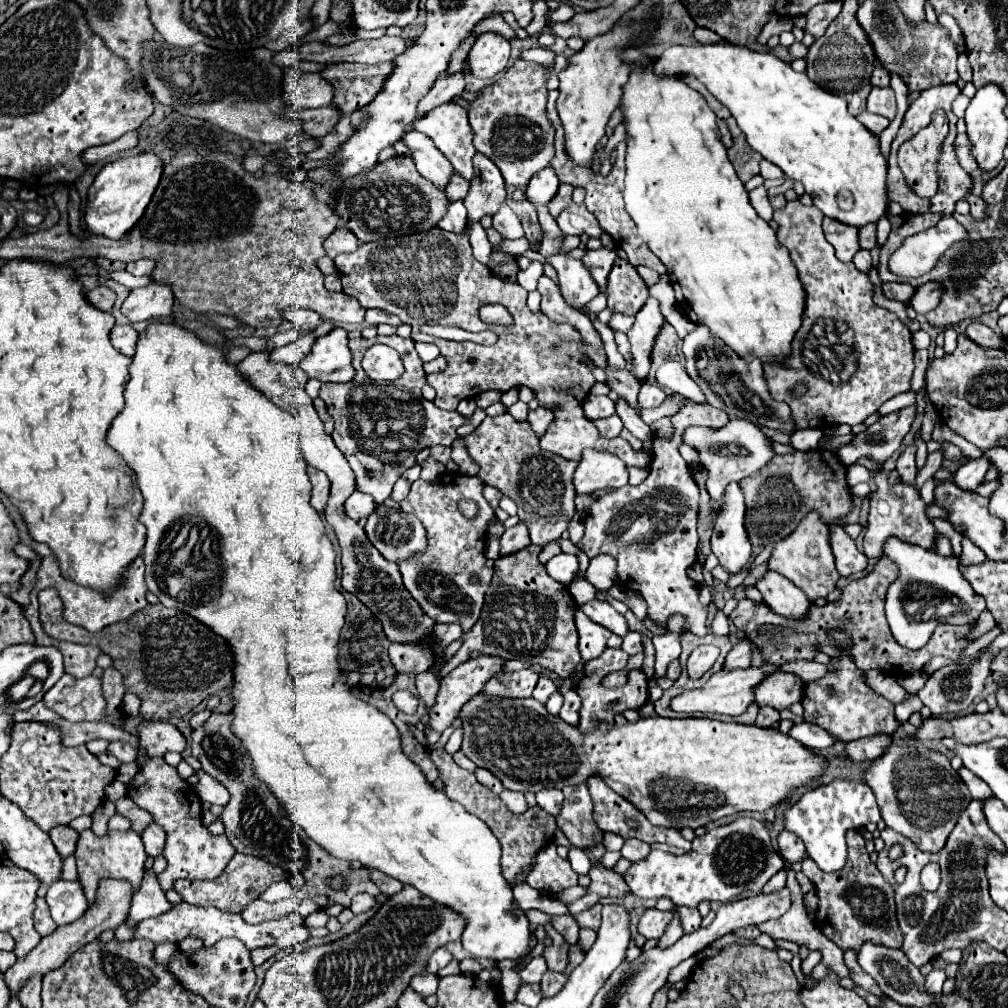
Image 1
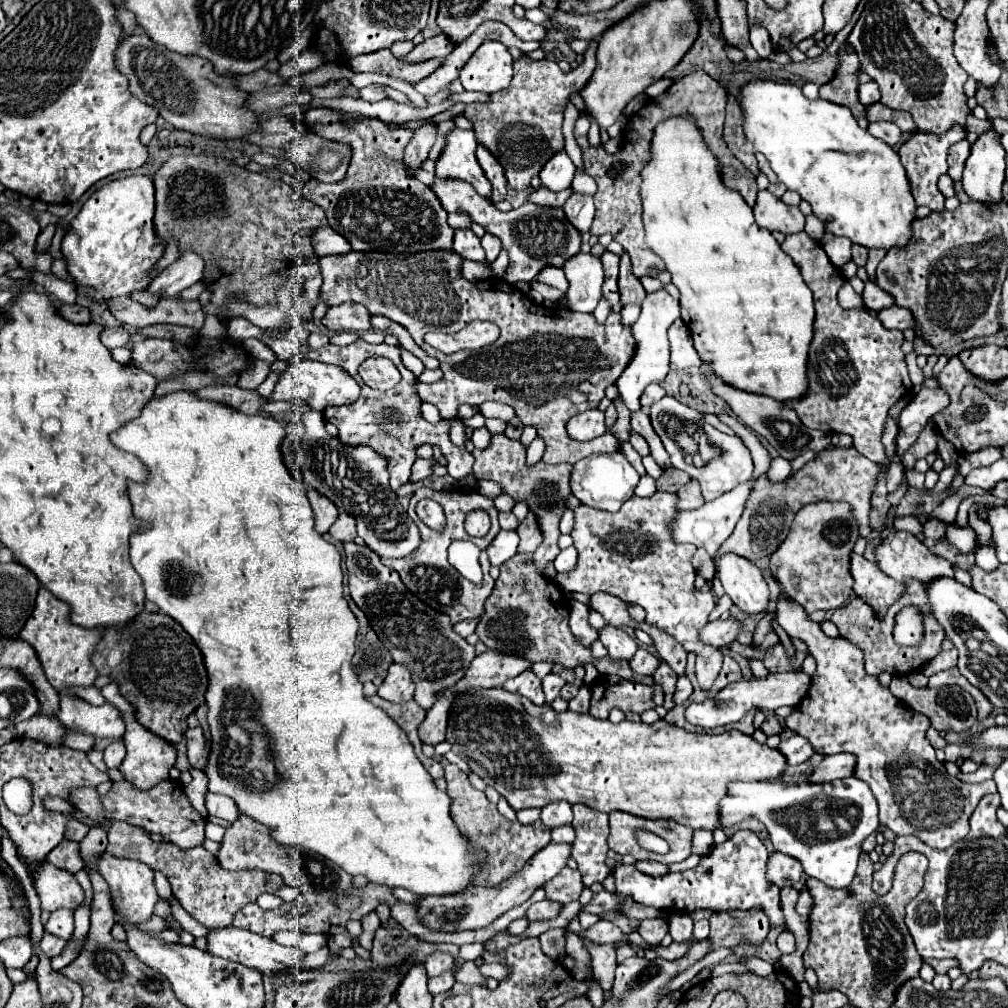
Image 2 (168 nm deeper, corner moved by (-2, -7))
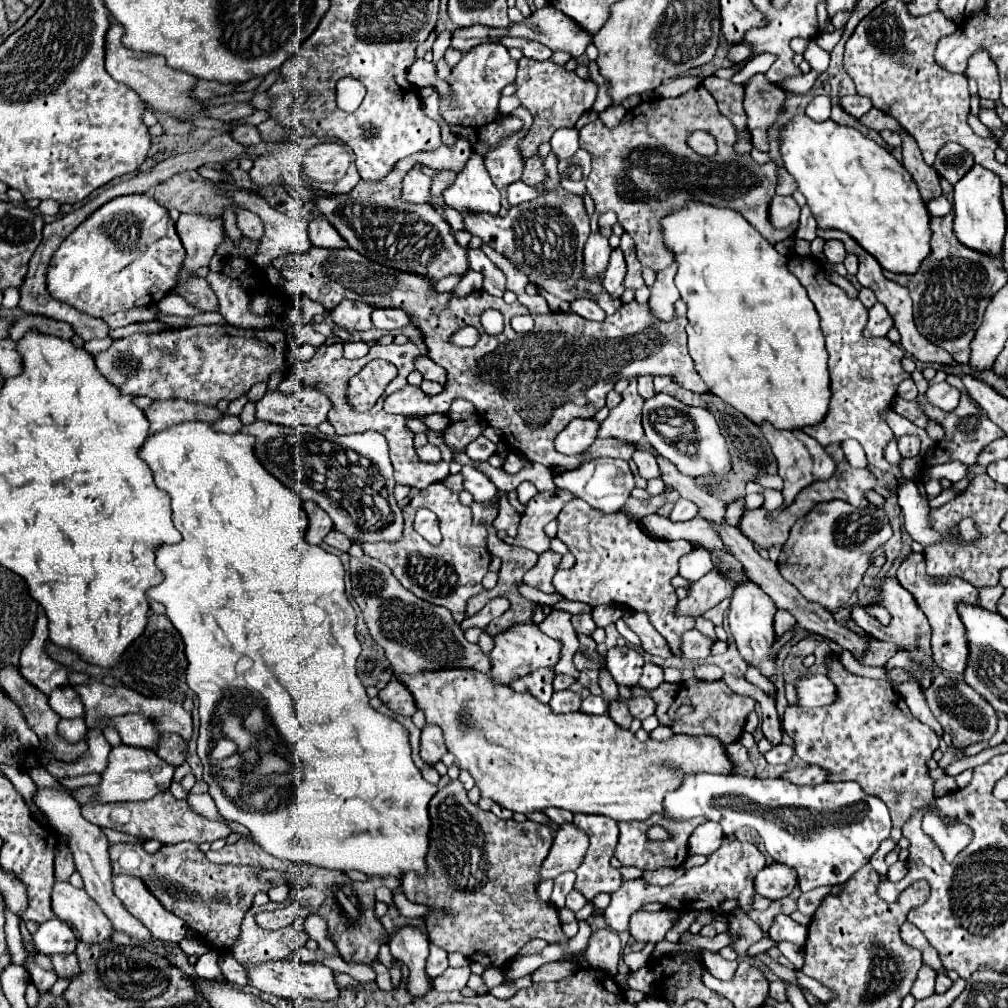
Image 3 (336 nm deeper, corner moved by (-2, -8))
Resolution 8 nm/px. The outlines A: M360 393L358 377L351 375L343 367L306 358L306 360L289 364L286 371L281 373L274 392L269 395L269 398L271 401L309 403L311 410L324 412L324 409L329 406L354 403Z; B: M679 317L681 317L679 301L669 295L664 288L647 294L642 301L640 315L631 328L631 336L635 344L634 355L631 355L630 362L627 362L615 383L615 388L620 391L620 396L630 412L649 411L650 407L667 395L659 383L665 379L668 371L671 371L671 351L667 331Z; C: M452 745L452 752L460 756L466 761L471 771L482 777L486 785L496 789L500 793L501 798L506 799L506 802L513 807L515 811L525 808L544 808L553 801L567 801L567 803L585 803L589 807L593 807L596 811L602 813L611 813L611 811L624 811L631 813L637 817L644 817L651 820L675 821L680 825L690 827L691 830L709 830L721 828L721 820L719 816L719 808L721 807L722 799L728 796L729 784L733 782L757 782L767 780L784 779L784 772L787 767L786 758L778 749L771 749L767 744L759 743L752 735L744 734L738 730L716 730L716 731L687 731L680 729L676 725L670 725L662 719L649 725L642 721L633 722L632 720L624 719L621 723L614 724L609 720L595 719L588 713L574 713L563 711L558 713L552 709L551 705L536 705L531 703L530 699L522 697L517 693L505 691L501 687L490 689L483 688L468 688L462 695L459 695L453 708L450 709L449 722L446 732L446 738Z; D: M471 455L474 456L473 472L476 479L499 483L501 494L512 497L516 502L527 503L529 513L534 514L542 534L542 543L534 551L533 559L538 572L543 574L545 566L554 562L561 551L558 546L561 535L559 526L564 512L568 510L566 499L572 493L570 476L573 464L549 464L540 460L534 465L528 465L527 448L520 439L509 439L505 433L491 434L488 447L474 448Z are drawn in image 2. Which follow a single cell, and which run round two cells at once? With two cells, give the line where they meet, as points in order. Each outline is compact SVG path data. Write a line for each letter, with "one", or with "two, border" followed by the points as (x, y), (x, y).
A: one
B: two, border (658, 384), (650, 383), (643, 390), (639, 396), (641, 409)
C: one
D: one

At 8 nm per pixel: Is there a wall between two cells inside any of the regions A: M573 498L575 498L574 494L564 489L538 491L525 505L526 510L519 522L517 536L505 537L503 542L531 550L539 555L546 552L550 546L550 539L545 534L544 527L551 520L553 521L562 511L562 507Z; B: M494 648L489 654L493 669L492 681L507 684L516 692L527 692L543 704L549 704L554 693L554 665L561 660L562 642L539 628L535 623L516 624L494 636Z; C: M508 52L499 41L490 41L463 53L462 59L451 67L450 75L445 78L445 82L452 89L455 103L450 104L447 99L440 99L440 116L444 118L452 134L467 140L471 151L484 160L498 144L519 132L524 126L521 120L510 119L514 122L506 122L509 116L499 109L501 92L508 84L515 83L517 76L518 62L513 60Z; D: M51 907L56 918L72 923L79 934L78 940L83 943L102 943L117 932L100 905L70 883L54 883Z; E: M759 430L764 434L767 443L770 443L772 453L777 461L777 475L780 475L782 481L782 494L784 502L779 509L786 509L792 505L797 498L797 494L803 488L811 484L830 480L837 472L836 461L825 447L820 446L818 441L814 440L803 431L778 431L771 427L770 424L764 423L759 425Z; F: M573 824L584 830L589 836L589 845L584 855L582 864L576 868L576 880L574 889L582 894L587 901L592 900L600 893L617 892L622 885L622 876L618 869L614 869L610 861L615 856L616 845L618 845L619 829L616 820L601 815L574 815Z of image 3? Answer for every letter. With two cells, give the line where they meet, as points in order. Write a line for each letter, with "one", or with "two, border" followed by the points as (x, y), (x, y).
A: one
B: two, border (553, 667), (537, 667), (508, 684)
C: one
D: one
E: one
F: one

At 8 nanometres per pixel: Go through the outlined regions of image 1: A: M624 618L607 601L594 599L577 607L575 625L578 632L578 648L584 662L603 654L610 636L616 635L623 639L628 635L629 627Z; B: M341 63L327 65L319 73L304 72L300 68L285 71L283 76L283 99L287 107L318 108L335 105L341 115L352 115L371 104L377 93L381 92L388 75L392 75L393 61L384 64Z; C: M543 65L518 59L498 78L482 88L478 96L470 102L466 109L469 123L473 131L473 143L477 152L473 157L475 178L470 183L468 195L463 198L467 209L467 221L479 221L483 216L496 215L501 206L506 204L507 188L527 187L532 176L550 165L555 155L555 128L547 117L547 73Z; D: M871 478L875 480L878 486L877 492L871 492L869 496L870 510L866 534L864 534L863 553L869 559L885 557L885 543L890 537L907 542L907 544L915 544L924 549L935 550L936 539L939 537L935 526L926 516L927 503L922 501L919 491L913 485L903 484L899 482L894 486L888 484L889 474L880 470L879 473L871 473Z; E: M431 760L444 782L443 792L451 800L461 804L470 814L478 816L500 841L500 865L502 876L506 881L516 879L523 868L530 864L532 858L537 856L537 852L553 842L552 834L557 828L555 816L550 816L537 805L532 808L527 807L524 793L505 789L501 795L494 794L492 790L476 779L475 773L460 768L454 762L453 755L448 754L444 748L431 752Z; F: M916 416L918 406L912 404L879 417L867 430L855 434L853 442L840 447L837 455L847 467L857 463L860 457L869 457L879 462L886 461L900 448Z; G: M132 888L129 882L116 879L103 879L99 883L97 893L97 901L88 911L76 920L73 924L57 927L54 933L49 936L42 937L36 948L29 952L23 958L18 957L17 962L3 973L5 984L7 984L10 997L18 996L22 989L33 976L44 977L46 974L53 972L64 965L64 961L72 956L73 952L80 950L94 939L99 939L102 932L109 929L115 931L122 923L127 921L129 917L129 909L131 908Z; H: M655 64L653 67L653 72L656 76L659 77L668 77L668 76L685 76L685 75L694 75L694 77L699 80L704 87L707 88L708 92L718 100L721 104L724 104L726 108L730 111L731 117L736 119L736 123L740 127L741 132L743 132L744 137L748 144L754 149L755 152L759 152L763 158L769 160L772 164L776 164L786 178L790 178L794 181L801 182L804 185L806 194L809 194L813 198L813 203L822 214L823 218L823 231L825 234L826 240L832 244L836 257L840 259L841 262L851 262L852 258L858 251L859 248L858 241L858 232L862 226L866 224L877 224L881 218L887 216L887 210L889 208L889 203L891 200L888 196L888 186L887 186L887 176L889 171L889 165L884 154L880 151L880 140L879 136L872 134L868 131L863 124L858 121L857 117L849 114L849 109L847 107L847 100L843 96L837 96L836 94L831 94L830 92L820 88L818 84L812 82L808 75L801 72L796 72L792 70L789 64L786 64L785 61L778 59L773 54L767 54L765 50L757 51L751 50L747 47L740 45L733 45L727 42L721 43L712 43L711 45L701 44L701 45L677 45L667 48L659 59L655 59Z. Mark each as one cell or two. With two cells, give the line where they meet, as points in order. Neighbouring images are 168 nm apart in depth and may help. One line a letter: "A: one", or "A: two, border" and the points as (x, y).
A: two, border (581, 607), (580, 609), (589, 619), (603, 625), (612, 634)
B: two, border (322, 74), (332, 88), (331, 104)
C: two, border (477, 152), (483, 153), (497, 167), (506, 185)
D: one
E: two, border (499, 795), (499, 799), (513, 813), (522, 812), (527, 807)
F: one
G: one
H: two, border (825, 217), (836, 219), (858, 229)

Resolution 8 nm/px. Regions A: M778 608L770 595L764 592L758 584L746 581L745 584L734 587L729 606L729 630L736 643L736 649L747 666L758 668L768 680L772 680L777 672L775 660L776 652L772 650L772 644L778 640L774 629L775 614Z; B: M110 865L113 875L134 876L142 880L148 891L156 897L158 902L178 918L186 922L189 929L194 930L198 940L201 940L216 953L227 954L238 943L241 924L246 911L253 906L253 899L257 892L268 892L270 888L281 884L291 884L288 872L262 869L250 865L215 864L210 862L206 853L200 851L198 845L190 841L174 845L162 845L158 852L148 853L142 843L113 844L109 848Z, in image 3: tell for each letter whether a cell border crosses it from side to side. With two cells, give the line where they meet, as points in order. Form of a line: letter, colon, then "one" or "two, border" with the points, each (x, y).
A: one
B: one

